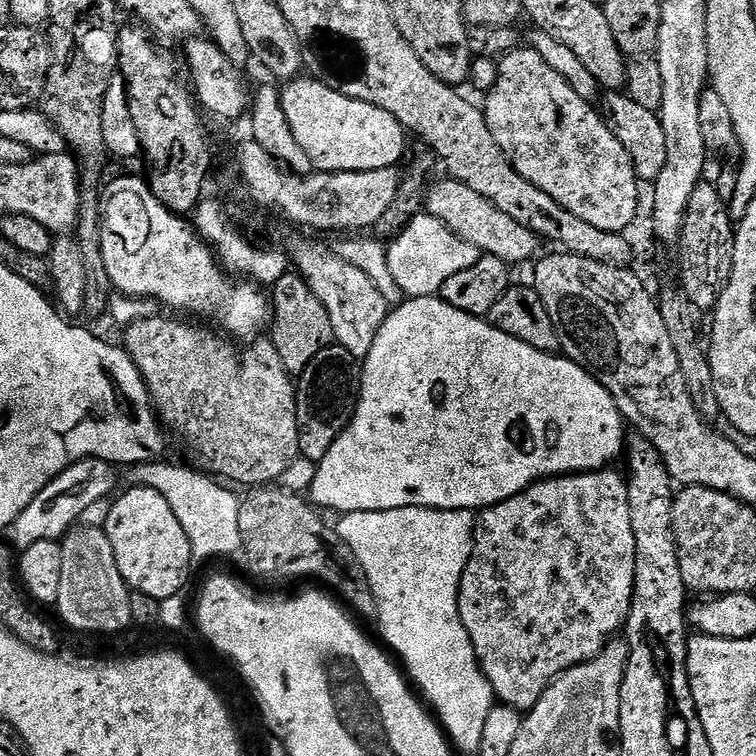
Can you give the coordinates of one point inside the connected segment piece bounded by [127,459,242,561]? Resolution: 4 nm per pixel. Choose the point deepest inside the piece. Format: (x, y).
(208, 512)

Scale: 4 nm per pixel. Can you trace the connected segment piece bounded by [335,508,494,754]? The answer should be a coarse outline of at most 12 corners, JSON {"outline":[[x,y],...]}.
{"outline":[[471,508],[346,512],[383,643],[447,739],[492,687],[458,610]]}

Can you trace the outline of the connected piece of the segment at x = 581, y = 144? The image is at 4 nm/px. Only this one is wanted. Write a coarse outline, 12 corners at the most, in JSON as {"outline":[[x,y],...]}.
{"outline":[[531,46],[498,60],[494,142],[538,190],[623,233],[626,146]]}

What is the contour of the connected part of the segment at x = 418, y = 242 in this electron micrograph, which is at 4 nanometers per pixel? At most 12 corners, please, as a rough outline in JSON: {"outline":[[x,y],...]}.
{"outline":[[421,214],[387,245],[405,297],[435,296],[482,253]]}

